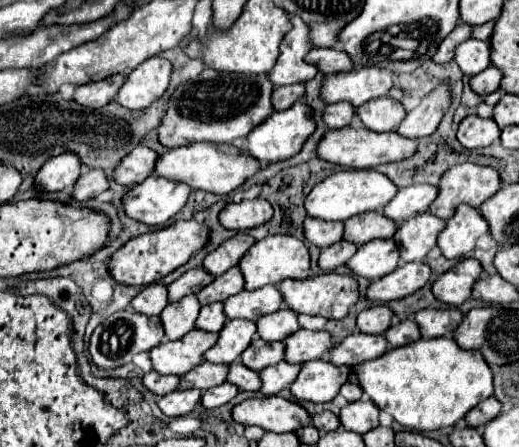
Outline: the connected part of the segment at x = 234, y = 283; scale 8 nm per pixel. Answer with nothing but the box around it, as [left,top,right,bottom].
[197,267,243,305]

